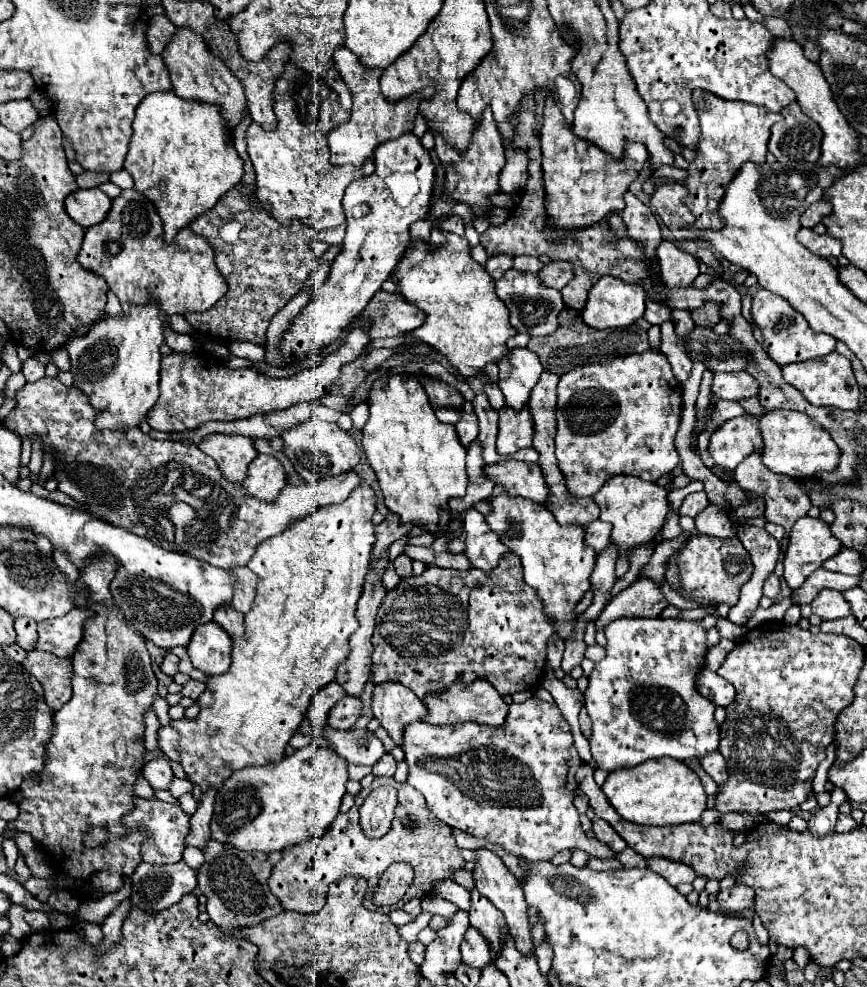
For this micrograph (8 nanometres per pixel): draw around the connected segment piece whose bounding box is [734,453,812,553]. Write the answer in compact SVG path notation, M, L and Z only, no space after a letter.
M754 453L752 457L744 459L736 471L734 471L734 479L736 483L742 487L742 489L748 489L748 491L754 491L758 495L762 495L766 499L766 521L770 523L776 523L776 525L782 525L786 529L784 533L784 539L780 543L780 549L784 553L784 549L788 547L788 529L792 529L792 525L804 517L808 513L808 509L812 507L810 505L810 499L808 499L808 489L804 489L804 485L796 485L796 479L790 479L790 477L782 477L782 475L776 475L772 473L764 463L762 463L762 455L760 453Z

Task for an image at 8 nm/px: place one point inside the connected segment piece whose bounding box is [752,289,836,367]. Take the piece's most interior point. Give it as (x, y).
(789, 339)

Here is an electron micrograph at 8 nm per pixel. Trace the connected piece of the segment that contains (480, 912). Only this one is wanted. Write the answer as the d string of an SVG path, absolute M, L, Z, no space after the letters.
M472 889L470 893L472 893L470 925L474 929L478 929L484 935L484 939L488 941L490 951L492 951L490 963L494 963L502 949L502 943L504 943L504 931L506 931L504 917L502 917L502 913L496 913L496 907L490 905L490 901L486 897L482 897L478 893L478 889Z

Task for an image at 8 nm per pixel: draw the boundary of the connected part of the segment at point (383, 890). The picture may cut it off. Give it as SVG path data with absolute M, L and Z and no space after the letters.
M408 863L390 865L378 883L378 889L374 893L374 905L376 907L396 905L412 885L412 877L414 873Z

